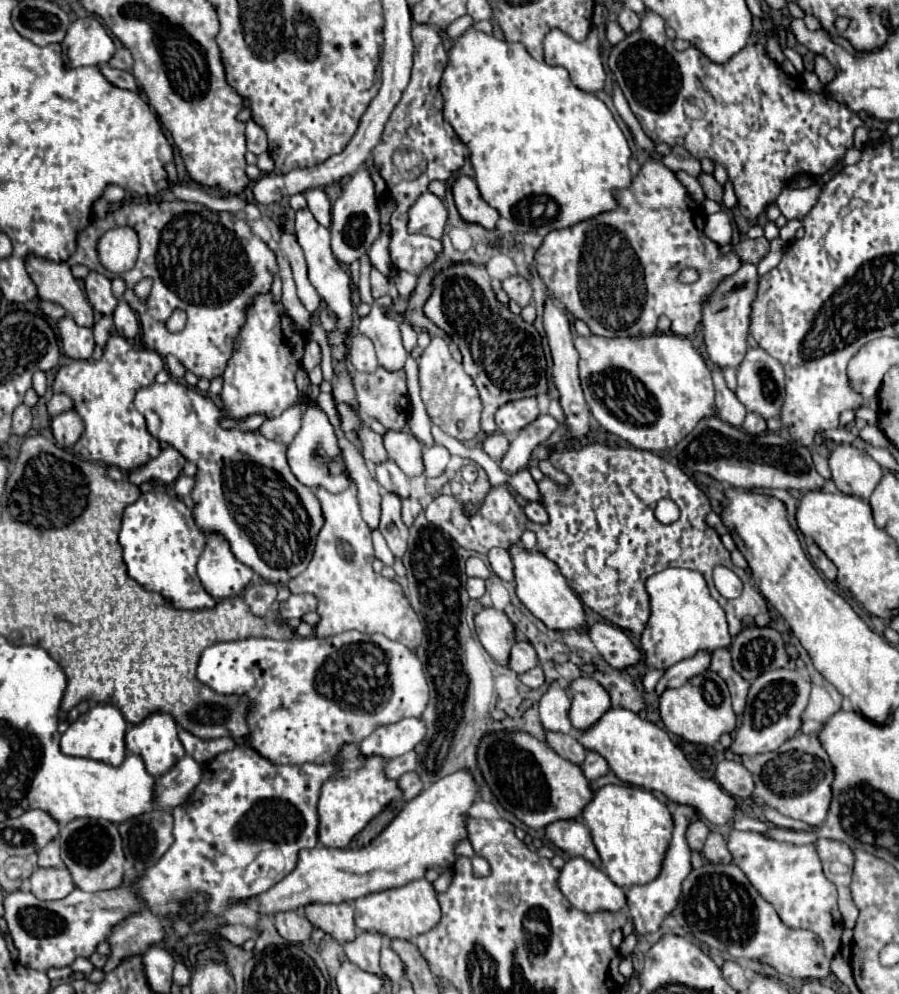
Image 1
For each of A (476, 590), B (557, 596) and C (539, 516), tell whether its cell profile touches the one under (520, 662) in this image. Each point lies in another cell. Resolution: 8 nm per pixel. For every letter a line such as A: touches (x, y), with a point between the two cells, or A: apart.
A: apart
B: apart
C: apart

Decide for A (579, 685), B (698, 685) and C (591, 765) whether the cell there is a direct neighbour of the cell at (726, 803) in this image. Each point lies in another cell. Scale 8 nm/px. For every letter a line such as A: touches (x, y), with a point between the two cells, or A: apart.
A: touches (595, 721)
B: touches (666, 730)
C: touches (602, 757)

